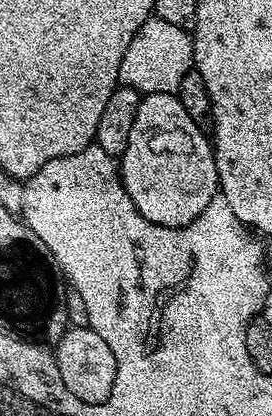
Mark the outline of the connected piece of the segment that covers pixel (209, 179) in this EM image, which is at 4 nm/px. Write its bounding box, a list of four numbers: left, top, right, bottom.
[118,94,220,228]

